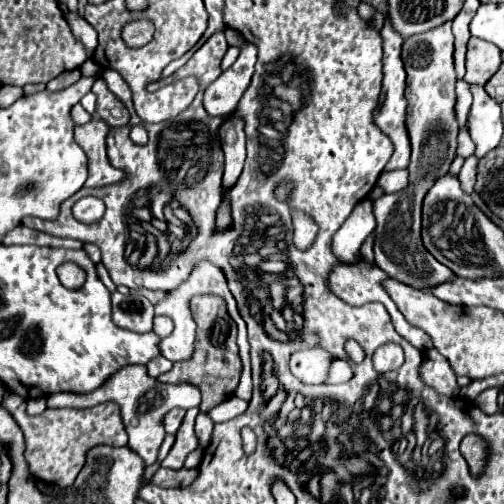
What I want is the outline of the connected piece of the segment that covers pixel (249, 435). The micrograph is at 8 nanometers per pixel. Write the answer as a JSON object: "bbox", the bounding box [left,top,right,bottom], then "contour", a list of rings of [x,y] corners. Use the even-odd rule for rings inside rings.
{"bbox":[241,427,257,455],"contour":[[[245,427],[241,431],[242,439],[243,439],[243,449],[246,455],[251,455],[257,446],[256,434],[249,427]]]}

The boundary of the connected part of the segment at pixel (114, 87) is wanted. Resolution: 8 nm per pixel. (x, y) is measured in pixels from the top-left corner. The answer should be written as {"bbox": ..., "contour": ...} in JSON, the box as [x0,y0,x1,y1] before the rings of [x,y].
{"bbox":[102,70,142,124],"contour":[[[104,70],[102,72],[102,78],[108,82],[108,88],[128,106],[128,110],[130,110],[130,116],[132,116],[132,120],[130,120],[130,124],[142,124],[140,122],[140,118],[138,118],[138,114],[134,112],[134,104],[132,104],[132,90],[130,90],[130,86],[124,82],[124,78],[116,72],[116,70]]]}

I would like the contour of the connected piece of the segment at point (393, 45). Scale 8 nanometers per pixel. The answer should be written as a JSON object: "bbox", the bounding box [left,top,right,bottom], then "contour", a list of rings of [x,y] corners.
{"bbox":[374,2,410,172],"contour":[[[386,2],[380,4],[380,12],[386,16],[384,20],[384,28],[382,28],[382,40],[384,40],[384,66],[382,66],[382,72],[384,72],[384,80],[382,80],[382,100],[380,100],[380,106],[378,110],[374,112],[374,124],[394,142],[394,154],[390,158],[390,162],[386,164],[386,172],[392,172],[392,170],[398,170],[398,168],[406,168],[408,162],[410,162],[410,138],[408,138],[408,130],[406,130],[406,124],[404,124],[404,114],[406,114],[406,98],[404,98],[404,88],[406,88],[406,72],[404,72],[404,64],[400,60],[400,52],[402,52],[402,42],[404,38],[392,28],[392,22],[388,18],[388,12],[386,12]]]}

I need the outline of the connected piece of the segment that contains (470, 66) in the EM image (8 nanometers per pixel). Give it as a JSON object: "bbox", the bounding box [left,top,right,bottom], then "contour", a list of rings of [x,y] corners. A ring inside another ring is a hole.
{"bbox":[464,38,500,86],"contour":[[[470,38],[466,54],[466,76],[464,80],[476,86],[484,86],[500,68],[500,48],[492,42]]]}

